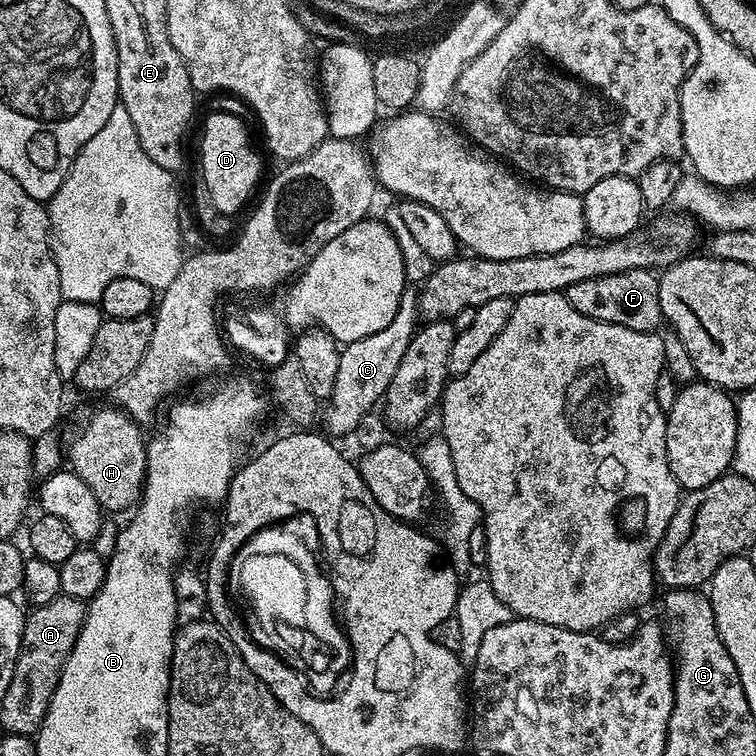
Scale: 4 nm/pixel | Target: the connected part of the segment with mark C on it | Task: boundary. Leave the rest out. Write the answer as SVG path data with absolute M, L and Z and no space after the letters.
M405 287L399 299L398 311L388 326L364 339L356 339L341 349L334 390L326 402L325 412L324 409L322 412L322 422L324 420L327 428L325 431L331 437L337 438L354 431L374 404L387 395L389 384L409 349L419 322L419 293L415 287Z

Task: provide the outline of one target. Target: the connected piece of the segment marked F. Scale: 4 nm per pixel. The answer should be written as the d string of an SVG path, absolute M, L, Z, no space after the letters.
M647 268L574 282L574 286L564 291L564 297L570 306L574 306L574 310L578 310L578 314L598 322L610 322L614 326L626 326L639 332L656 332L659 324L665 323L660 301L660 282L657 273Z

